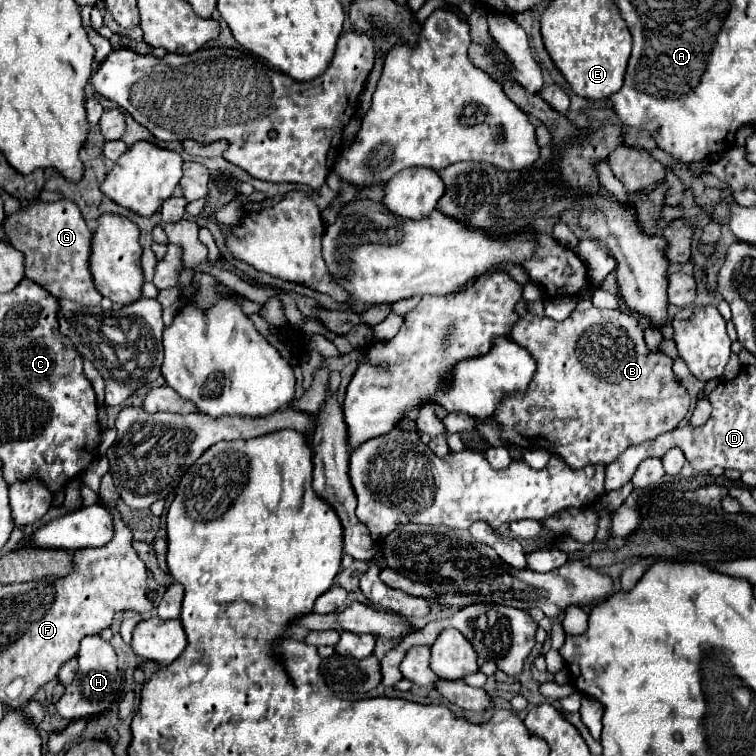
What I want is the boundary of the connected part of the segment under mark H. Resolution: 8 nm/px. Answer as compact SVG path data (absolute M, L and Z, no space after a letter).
M87 635L81 641L79 651L79 671L73 683L65 689L63 697L57 701L57 713L69 721L79 719L91 719L99 713L105 713L111 709L111 705L117 701L123 687L123 677L117 669L117 655L109 641L105 641L101 635Z

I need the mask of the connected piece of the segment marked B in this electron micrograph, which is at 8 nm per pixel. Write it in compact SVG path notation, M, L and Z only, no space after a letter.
M591 307L583 313L579 311L573 311L565 321L553 321L549 317L523 317L519 319L513 329L511 329L511 339L525 347L535 363L537 363L537 371L529 383L529 387L525 391L521 391L519 395L521 397L509 397L505 395L499 403L497 403L497 409L495 409L495 421L499 423L499 429L501 429L501 439L509 445L517 445L517 447L523 447L523 449L545 449L557 457L561 457L571 469L581 469L585 465L609 465L611 461L617 459L617 455L621 455L627 447L631 447L633 443L643 443L643 441L649 441L649 439L655 439L659 437L661 433L667 433L675 427L679 427L679 423L685 419L687 415L687 409L689 409L689 393L687 389L683 387L683 383L675 377L673 373L673 359L667 357L665 353L655 353L651 351L645 341L643 341L643 327L639 323L639 319L635 315L631 315L629 311L623 311L623 309L597 309L597 307Z

